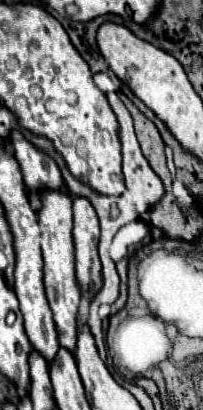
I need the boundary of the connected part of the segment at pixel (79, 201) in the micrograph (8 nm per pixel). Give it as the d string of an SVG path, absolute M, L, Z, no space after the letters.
M74 197L74 247L76 247L76 279L86 295L86 299L92 299L92 295L102 287L102 275L100 275L100 259L98 259L98 215L92 207L92 203L86 197Z

